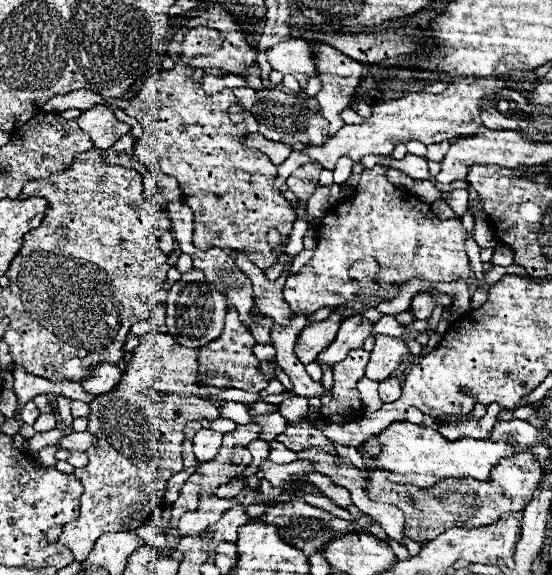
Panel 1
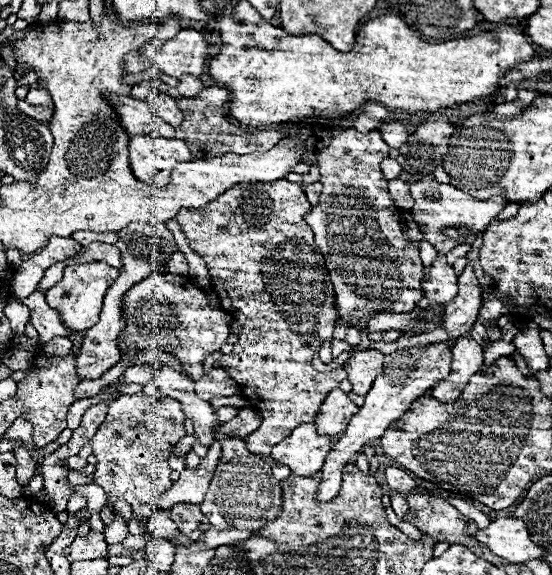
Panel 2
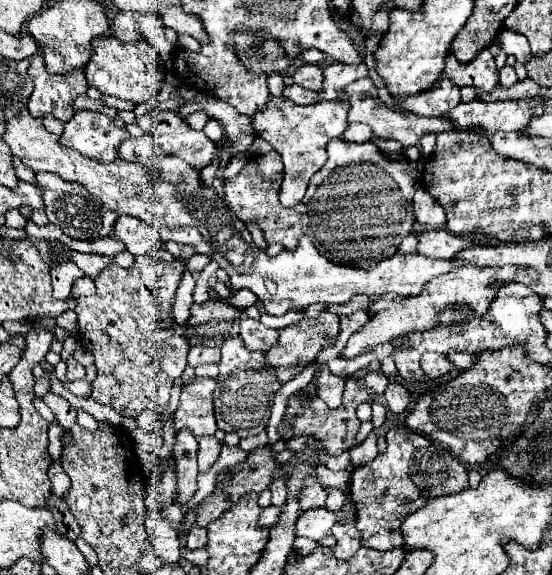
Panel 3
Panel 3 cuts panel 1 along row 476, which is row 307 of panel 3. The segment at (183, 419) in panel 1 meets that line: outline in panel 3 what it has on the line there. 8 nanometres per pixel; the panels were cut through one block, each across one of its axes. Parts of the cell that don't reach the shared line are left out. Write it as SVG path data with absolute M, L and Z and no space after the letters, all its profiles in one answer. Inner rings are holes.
M136 256L134 266L124 270L120 266L106 266L96 278L96 294L88 298L78 298L76 314L78 314L78 336L82 348L86 348L98 368L98 376L92 382L92 398L100 404L112 406L116 412L122 416L132 416L136 418L144 410L154 410L162 412L168 406L170 400L170 390L172 382L164 372L158 372L158 362L156 362L156 352L162 346L162 342L172 336L172 318L170 318L170 308L174 302L176 288L180 286L182 274L186 266L178 258L176 262L162 262L154 260L150 256Z

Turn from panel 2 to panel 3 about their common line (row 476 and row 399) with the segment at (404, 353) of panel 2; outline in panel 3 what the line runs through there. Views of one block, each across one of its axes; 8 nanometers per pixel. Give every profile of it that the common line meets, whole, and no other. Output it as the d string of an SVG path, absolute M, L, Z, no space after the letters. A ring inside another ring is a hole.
M322 364L316 374L316 392L318 392L318 398L322 398L328 408L338 408L342 404L342 388L346 384L342 384L342 378L340 376L334 376L326 364Z

